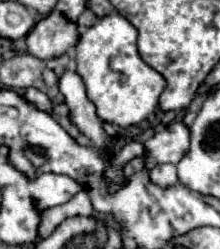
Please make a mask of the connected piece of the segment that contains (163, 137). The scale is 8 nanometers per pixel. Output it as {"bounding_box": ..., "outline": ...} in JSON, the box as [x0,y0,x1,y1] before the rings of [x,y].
{"bounding_box":[144,120,190,170],"outline":[[[180,120],[172,122],[170,126],[166,126],[162,132],[158,132],[146,142],[146,150],[148,150],[148,156],[144,158],[146,168],[150,170],[152,166],[164,162],[178,164],[188,148],[190,148],[190,128]]]}

